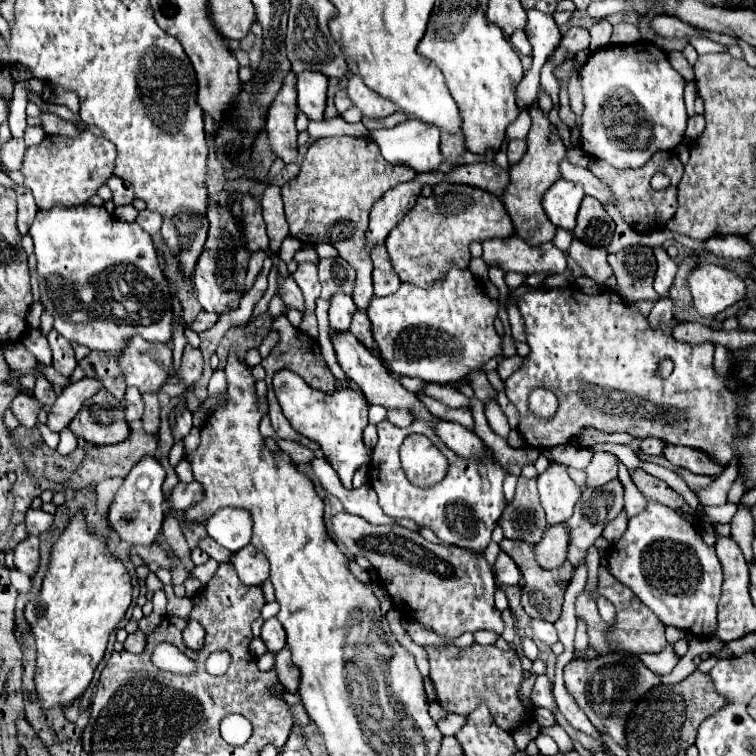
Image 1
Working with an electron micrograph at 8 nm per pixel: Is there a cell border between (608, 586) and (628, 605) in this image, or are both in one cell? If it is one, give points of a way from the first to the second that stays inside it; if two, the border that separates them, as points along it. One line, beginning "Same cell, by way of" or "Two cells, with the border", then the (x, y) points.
Same cell, by way of (617, 599)

